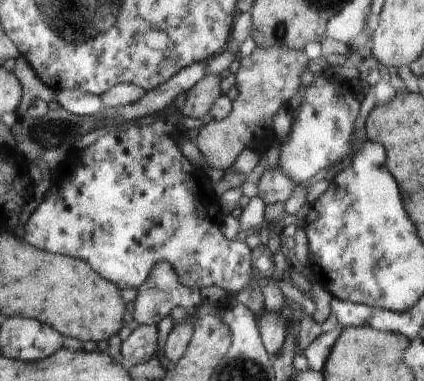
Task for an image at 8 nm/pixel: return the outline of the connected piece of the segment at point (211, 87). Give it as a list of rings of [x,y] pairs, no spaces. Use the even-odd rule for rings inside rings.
[[[219,75],[202,77],[190,91],[187,92],[186,102],[181,108],[182,115],[201,119],[211,112],[218,97],[225,93],[220,87]]]

